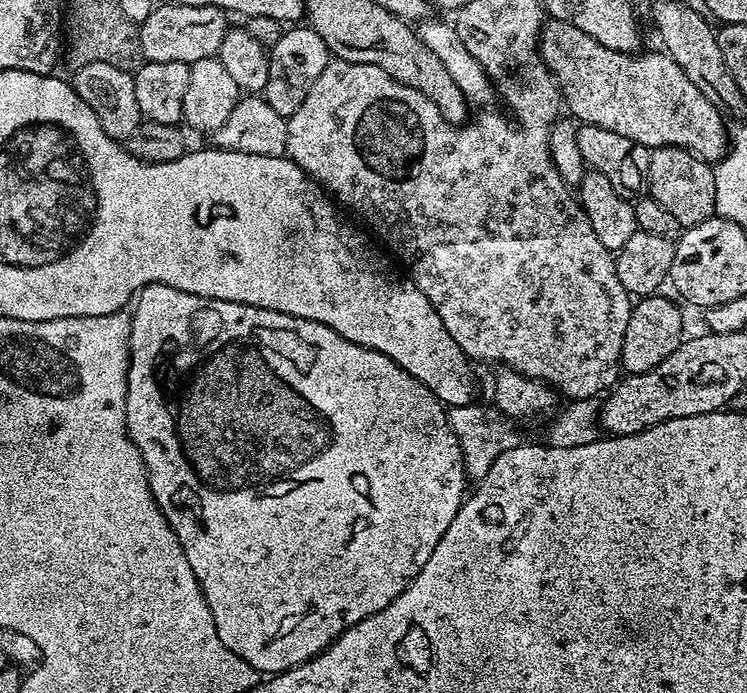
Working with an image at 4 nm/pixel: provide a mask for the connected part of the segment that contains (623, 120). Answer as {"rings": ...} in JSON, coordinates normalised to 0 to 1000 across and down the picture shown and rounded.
{"rings":[[[735,27],[723,42],[723,81],[728,94],[744,117],[752,140],[752,150],[760,156],[776,179],[806,182],[806,188],[822,188],[822,193],[838,193],[838,199],[849,199],[849,205],[859,205],[869,216],[886,211],[908,211],[928,219],[934,228],[957,234],[975,221],[976,180],[969,179],[971,169],[964,157],[944,141],[934,124],[913,107],[913,95],[902,89],[888,72],[847,78],[817,72],[817,66],[806,66],[806,61],[795,61],[790,49],[779,49],[774,38],[763,38],[751,29]]]}

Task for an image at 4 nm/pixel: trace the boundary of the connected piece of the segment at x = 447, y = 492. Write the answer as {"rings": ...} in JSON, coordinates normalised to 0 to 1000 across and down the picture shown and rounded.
{"rings":[[[198,410],[181,429],[175,446],[177,481],[169,563],[169,615],[177,639],[185,644],[198,680],[198,700],[233,765],[260,834],[265,834],[286,886],[286,903],[297,932],[313,938],[340,967],[368,973],[396,964],[440,935],[469,903],[495,886],[522,874],[544,846],[570,817],[581,788],[616,729],[624,720],[624,683],[618,644],[600,608],[596,584],[560,545],[544,540],[517,511],[486,502],[420,465],[333,439],[270,430],[221,410]]]}

